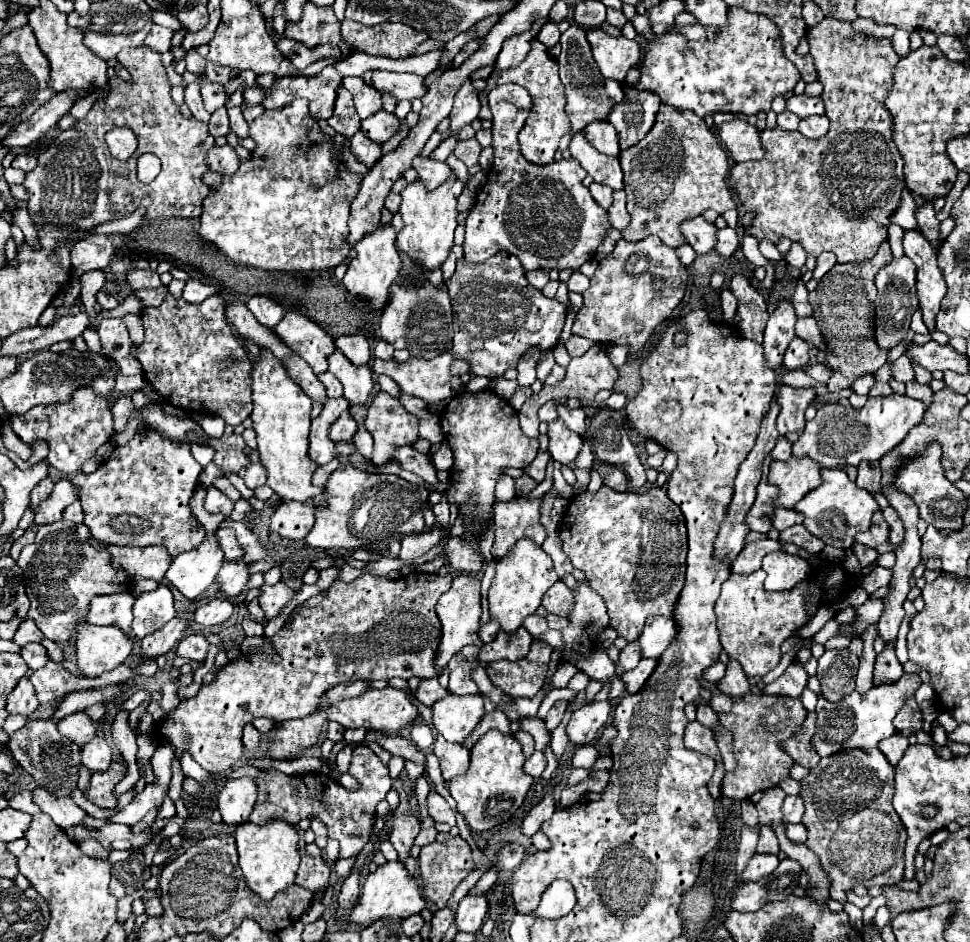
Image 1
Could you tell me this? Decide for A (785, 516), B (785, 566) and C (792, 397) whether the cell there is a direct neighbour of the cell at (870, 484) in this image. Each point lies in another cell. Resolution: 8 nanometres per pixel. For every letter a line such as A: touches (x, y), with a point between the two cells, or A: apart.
A: apart
B: apart
C: apart

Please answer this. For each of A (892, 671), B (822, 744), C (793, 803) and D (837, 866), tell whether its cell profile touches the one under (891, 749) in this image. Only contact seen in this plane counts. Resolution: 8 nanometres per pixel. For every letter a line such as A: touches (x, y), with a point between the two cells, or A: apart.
A: apart
B: touches (885, 738)
C: apart
D: touches (885, 757)

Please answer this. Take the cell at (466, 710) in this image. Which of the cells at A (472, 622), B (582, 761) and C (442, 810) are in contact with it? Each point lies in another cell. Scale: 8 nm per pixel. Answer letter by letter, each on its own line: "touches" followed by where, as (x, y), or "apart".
A: apart
B: apart
C: apart

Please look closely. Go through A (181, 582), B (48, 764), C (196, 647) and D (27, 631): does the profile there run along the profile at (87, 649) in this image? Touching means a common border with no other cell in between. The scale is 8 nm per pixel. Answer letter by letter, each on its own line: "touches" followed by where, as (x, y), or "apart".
A: apart
B: apart
C: apart
D: apart

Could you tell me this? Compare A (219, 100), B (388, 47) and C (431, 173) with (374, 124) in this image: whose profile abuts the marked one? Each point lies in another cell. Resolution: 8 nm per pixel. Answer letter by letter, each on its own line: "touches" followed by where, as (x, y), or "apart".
A: apart
B: apart
C: apart

